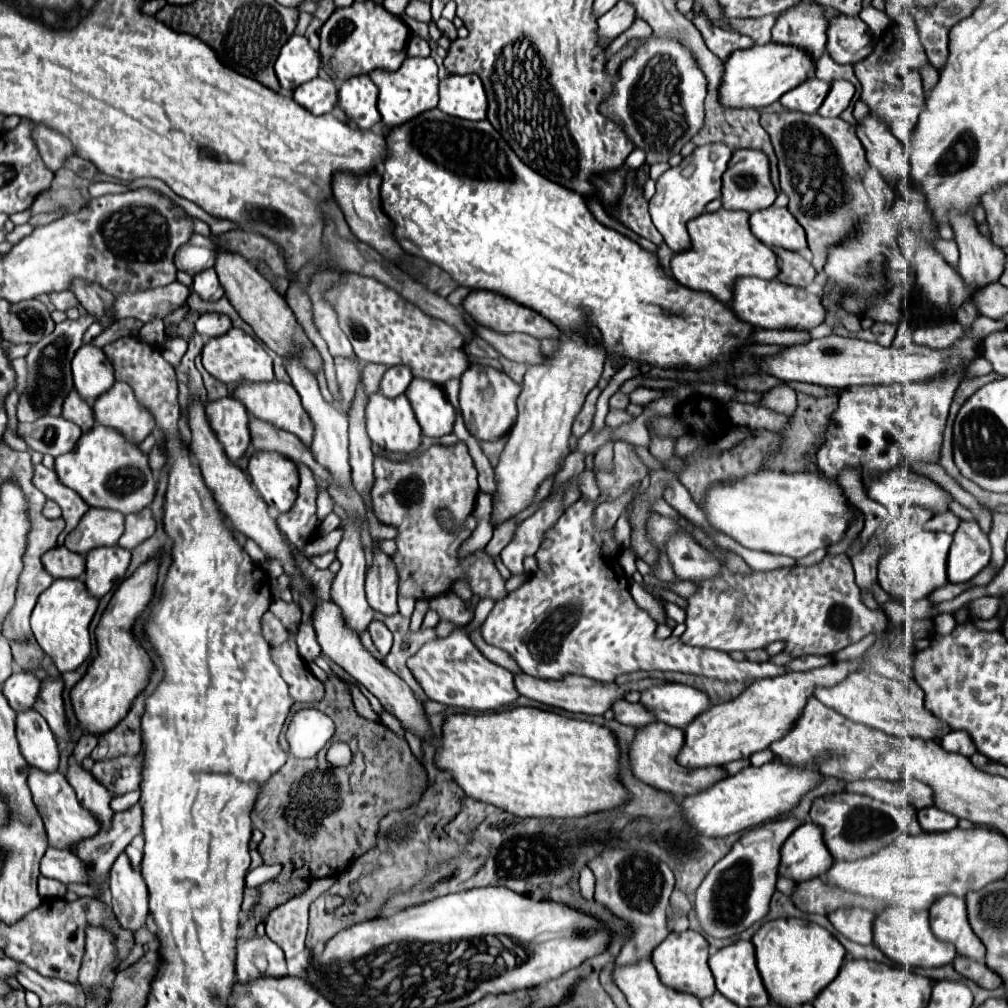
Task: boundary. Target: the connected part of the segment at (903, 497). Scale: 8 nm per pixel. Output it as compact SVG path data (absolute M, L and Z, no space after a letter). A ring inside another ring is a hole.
M893 468L877 480L863 484L869 498L883 504L885 508L895 508L901 504L921 504L933 512L945 512L949 496L933 480L919 476L907 468Z

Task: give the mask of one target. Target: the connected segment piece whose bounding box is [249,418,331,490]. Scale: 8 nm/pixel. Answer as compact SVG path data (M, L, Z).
M257 418L249 420L249 432L251 432L251 442L253 442L255 450L277 452L287 458L293 458L293 462L297 462L297 464L309 466L317 481L317 488L319 490L325 488L325 484L331 478L329 472L315 462L311 450L305 444L301 444L301 440L297 440L297 436L293 436L291 432L279 430L273 424L257 420Z

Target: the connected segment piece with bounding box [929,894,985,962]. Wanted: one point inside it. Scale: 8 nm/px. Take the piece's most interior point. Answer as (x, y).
(948, 917)

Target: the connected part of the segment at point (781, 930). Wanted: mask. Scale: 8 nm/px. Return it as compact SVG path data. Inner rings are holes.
M799 918L765 922L755 932L753 946L763 986L771 996L771 1002L779 1006L803 1006L807 1002L813 1002L813 998L829 982L835 980L845 958L845 948L833 934L813 922Z

